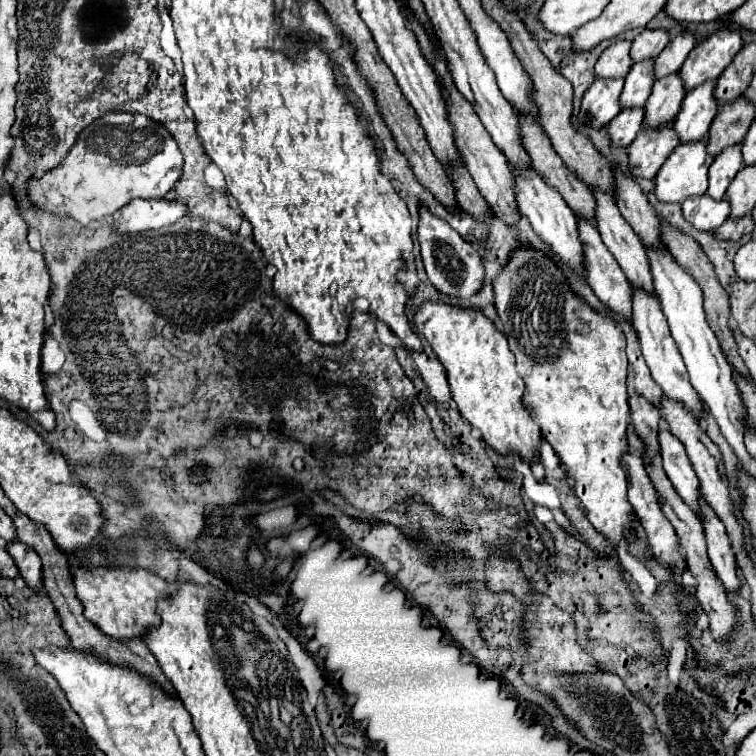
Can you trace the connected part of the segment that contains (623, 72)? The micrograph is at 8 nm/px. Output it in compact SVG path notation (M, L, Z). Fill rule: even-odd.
M617 40L613 42L597 60L595 64L595 74L599 78L625 78L631 70L631 42L627 40Z

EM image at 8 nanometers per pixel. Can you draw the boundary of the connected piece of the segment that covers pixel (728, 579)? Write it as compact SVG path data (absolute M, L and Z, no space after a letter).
M701 498L701 524L705 530L705 540L707 540L707 554L709 560L713 562L713 570L721 578L723 586L727 590L737 590L739 578L735 572L735 552L731 548L731 540L725 532L725 526L719 522L715 510Z

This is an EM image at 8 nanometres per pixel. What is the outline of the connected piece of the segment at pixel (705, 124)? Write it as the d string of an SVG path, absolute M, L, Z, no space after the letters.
M705 82L705 86L697 86L687 92L683 106L675 118L675 130L681 136L681 142L695 142L707 136L709 126L717 116L717 102L713 104L713 86L717 86L717 82Z

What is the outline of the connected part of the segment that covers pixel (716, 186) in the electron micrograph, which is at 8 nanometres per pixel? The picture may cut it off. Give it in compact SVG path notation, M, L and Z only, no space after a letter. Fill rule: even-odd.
M741 142L725 148L709 168L709 190L707 190L707 194L715 200L721 200L725 196L731 180L735 178L735 174L743 166L745 166L745 162L741 162Z

